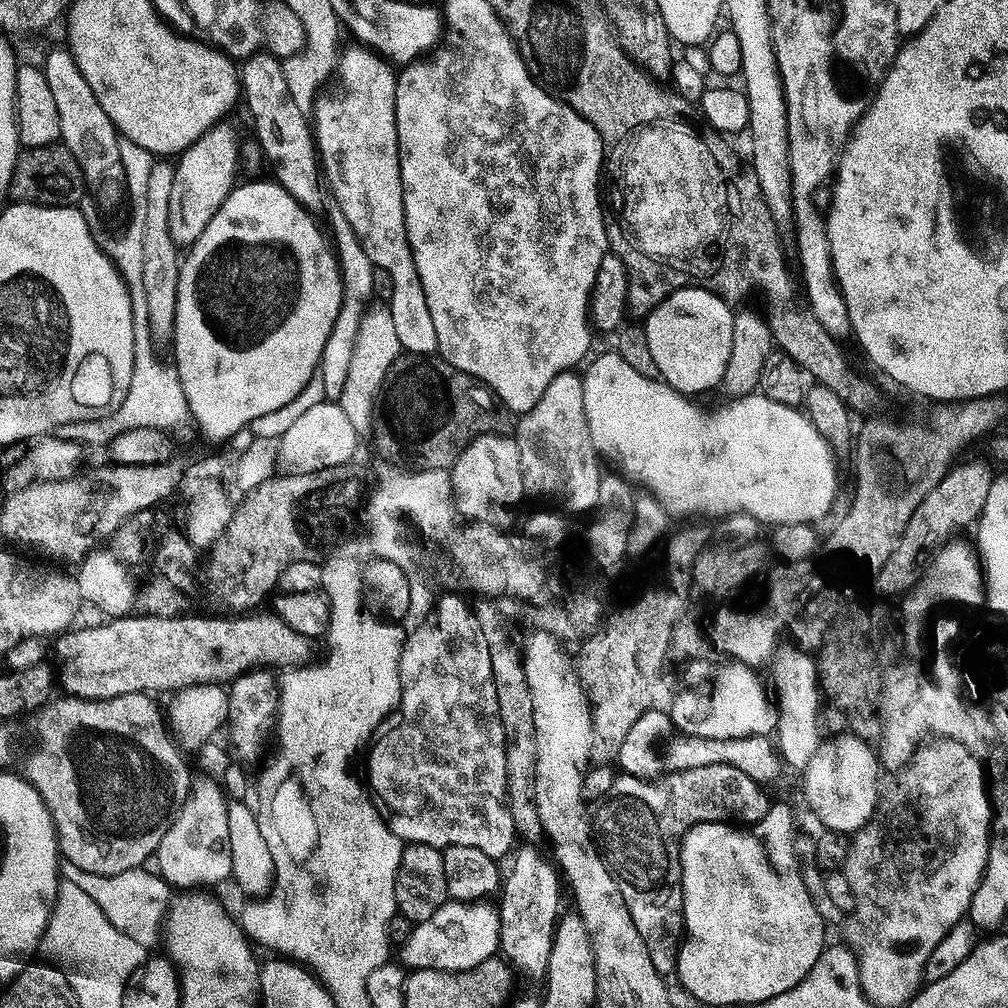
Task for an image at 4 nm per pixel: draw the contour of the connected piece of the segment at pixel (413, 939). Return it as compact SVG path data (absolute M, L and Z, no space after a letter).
M449 902L443 904L438 910L438 914L434 914L434 918L413 927L410 938L399 949L399 963L405 969L418 972L425 972L426 970L469 972L493 959L500 951L500 913L493 905L492 908L490 905L491 903L488 902L477 902L475 904Z

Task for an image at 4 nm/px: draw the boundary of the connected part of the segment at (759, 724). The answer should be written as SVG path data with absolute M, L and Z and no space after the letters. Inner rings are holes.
M729 664L718 676L712 694L681 691L678 706L671 714L673 727L684 736L712 740L771 737L781 720L779 707L770 702L760 674L747 665ZM680 730L680 731L679 731Z

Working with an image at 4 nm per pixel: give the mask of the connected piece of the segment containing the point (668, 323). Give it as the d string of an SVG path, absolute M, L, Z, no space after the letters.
M685 286L662 302L646 317L646 331L650 338L650 350L658 362L660 380L669 384L675 392L683 392L689 398L696 398L699 392L719 389L724 381L726 366L730 362L730 346L734 346L736 316L733 305L723 296L704 286Z

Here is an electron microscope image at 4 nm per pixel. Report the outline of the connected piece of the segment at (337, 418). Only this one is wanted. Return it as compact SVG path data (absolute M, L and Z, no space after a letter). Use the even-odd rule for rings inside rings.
M325 402L307 410L279 440L279 463L289 476L313 476L327 468L351 465L356 456L358 437L339 403ZM285 468L285 470L284 470Z

